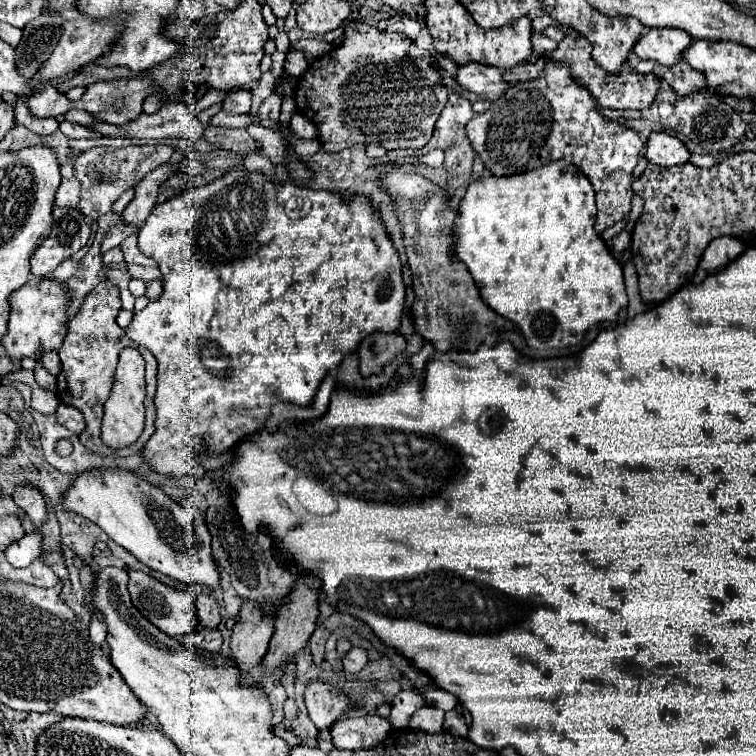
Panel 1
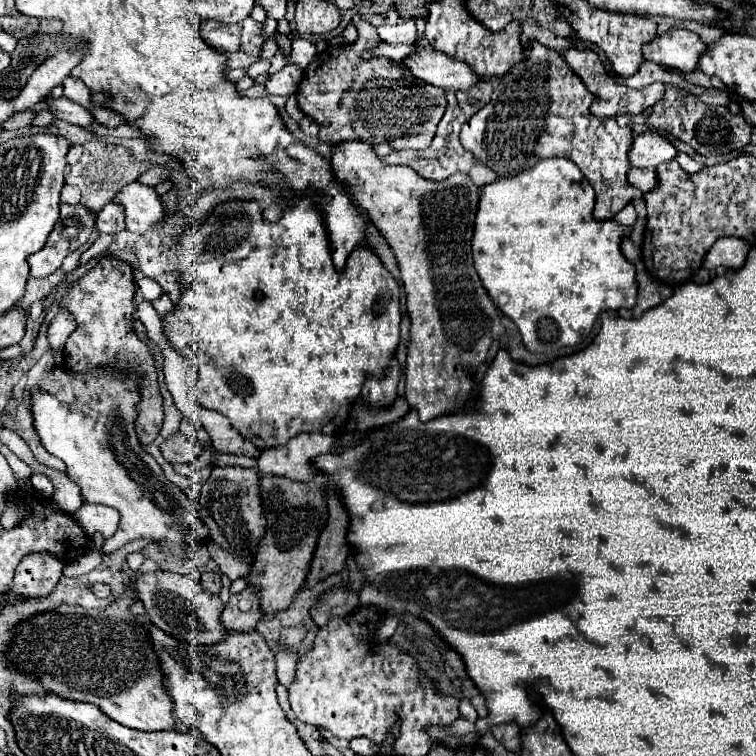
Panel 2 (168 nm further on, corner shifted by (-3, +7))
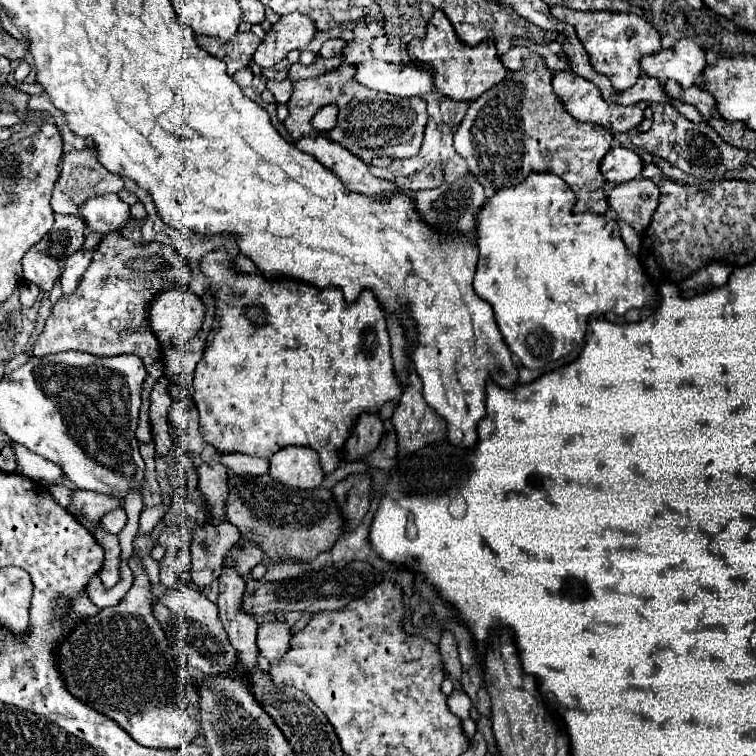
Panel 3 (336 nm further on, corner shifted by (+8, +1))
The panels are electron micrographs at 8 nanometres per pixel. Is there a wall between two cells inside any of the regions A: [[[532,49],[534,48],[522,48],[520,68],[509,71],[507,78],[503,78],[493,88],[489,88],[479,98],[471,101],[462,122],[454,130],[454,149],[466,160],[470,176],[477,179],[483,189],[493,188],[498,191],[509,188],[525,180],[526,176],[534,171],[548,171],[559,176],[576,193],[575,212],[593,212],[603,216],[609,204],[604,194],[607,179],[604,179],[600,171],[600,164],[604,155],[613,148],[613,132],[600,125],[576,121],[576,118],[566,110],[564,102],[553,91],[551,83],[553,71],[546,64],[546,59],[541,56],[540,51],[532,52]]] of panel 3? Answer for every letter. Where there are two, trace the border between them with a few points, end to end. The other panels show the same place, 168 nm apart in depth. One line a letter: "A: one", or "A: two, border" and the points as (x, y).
A: one

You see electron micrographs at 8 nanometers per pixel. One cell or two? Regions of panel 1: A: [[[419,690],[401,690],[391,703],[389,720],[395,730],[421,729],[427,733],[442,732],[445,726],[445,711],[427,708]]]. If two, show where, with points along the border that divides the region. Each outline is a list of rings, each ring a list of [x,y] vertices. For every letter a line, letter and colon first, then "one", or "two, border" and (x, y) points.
A: two, border (425, 707), (418, 708), (412, 714), (408, 723), (409, 727)

